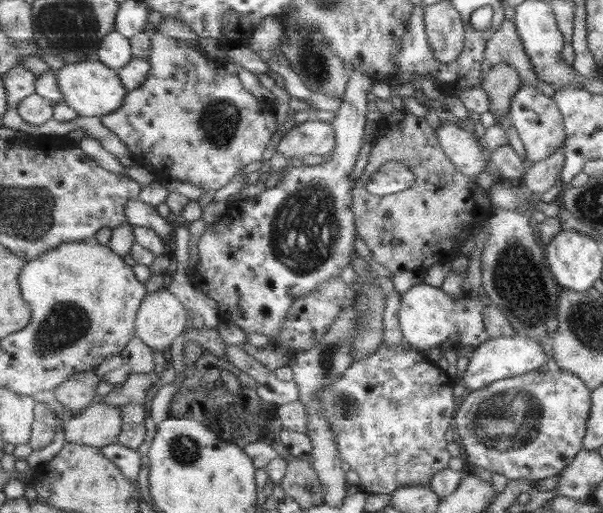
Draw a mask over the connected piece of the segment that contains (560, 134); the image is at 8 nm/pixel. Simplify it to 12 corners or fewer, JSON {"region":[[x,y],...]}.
{"region":[[533,86],[514,96],[510,116],[527,163],[566,142],[554,97]]}

